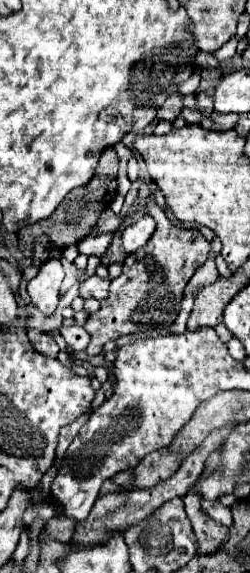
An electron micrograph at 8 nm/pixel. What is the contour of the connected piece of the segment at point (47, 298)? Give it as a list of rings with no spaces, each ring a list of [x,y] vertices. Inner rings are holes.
[[[49,259],[41,265],[39,275],[29,281],[27,291],[31,297],[31,303],[43,311],[45,315],[51,315],[59,303],[59,287],[63,281],[63,265],[59,259]]]

